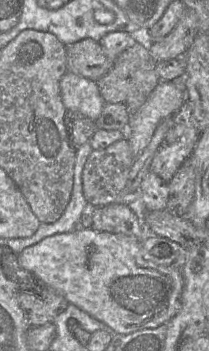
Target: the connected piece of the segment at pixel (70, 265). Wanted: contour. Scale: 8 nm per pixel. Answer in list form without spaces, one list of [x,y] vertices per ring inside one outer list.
[[[77,227],[25,248],[18,254],[18,261],[22,268],[61,293],[70,304],[103,322],[113,334],[129,334],[167,323],[181,307],[181,269],[144,259],[141,240]]]

